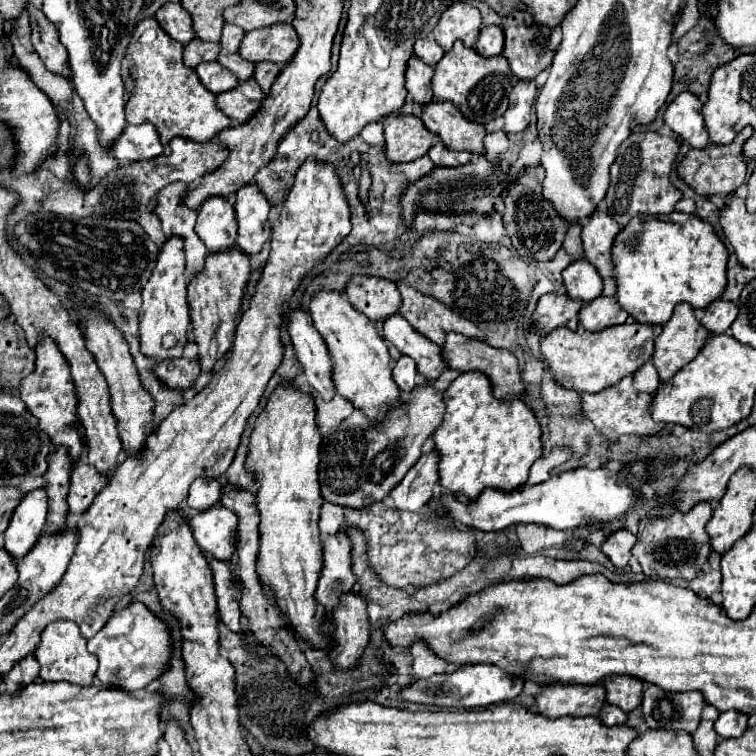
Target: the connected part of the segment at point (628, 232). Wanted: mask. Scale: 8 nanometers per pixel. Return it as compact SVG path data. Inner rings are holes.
M677 214L669 220L633 218L621 230L613 244L613 262L617 272L617 302L641 324L667 324L679 302L703 310L727 286L727 248L715 234L715 228L695 214Z

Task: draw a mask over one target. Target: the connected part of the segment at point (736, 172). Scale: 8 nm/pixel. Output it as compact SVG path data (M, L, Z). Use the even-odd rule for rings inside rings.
M745 126L739 136L735 136L733 142L725 144L725 146L713 146L709 144L705 150L689 150L687 156L683 158L683 162L677 168L677 176L691 186L697 194L711 198L711 196L727 196L733 194L743 182L745 182L745 172L747 172L747 164L745 164L745 156L743 156L743 144L745 140L753 134L751 126Z

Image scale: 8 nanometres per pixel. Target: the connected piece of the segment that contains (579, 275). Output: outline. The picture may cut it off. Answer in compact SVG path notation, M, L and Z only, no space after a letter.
M577 260L563 270L563 280L569 298L579 298L583 302L591 302L603 292L603 280L597 274L595 266L587 260Z

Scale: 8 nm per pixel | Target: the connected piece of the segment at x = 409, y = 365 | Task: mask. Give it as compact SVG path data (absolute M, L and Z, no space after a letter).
M401 356L393 368L393 380L397 382L397 386L403 392L411 392L415 388L415 376L417 376L415 362L409 356Z

